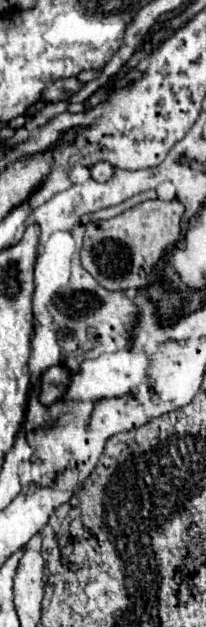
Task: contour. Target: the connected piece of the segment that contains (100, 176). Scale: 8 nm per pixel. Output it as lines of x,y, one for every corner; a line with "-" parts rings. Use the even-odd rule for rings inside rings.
100,161
100,163
94,163
94,165
90,167
90,175
92,175
92,179
96,179
96,181
108,181
108,179
114,175
114,167
112,167
110,163

